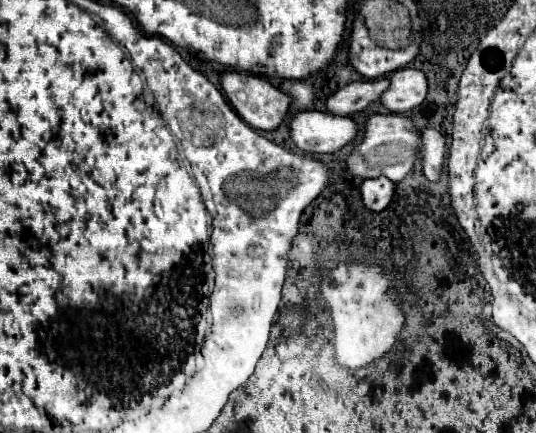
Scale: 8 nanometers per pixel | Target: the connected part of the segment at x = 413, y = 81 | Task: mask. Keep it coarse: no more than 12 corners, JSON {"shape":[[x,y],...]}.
{"shape":[[398,69],[380,103],[392,113],[418,107],[428,79],[418,69]]}

